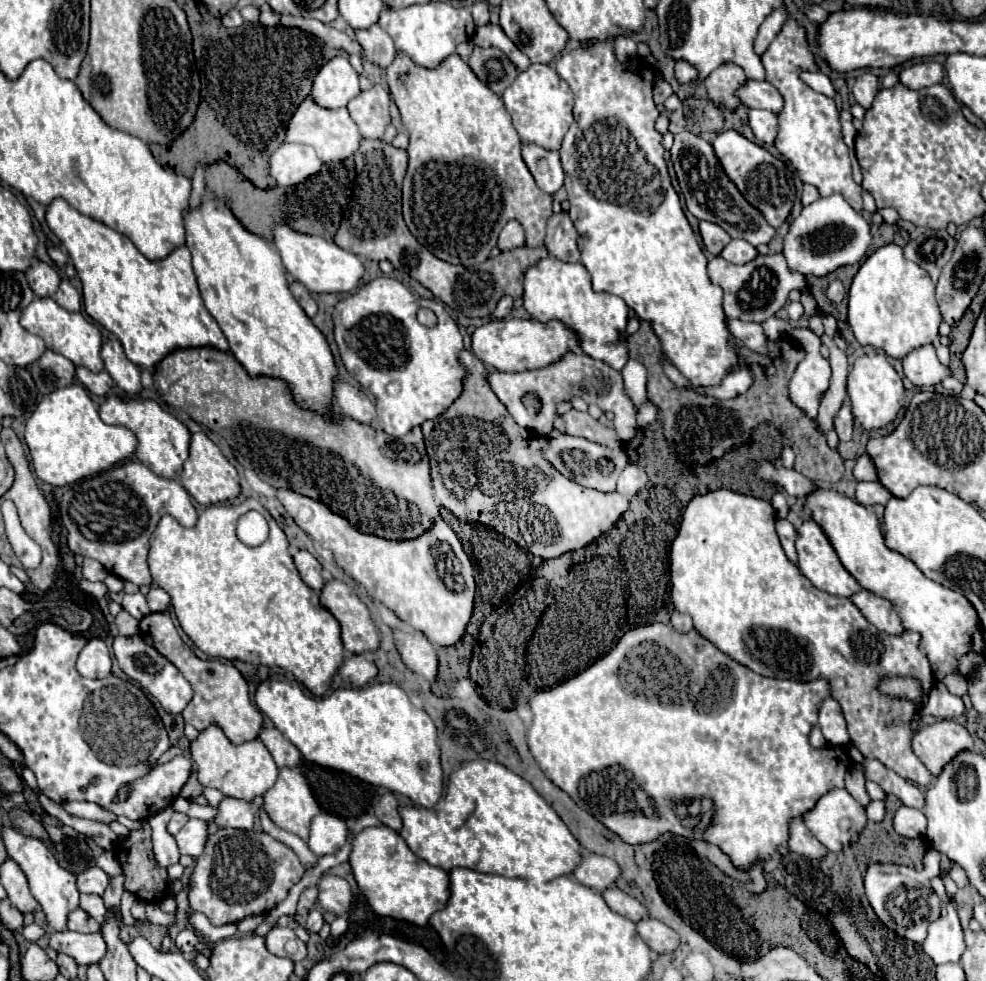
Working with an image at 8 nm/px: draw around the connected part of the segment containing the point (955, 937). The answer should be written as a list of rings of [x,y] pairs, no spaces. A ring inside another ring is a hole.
[[[952,906],[946,908],[946,912],[928,926],[928,936],[922,948],[934,960],[934,964],[946,964],[946,962],[960,960],[966,944],[964,944],[958,914]]]

